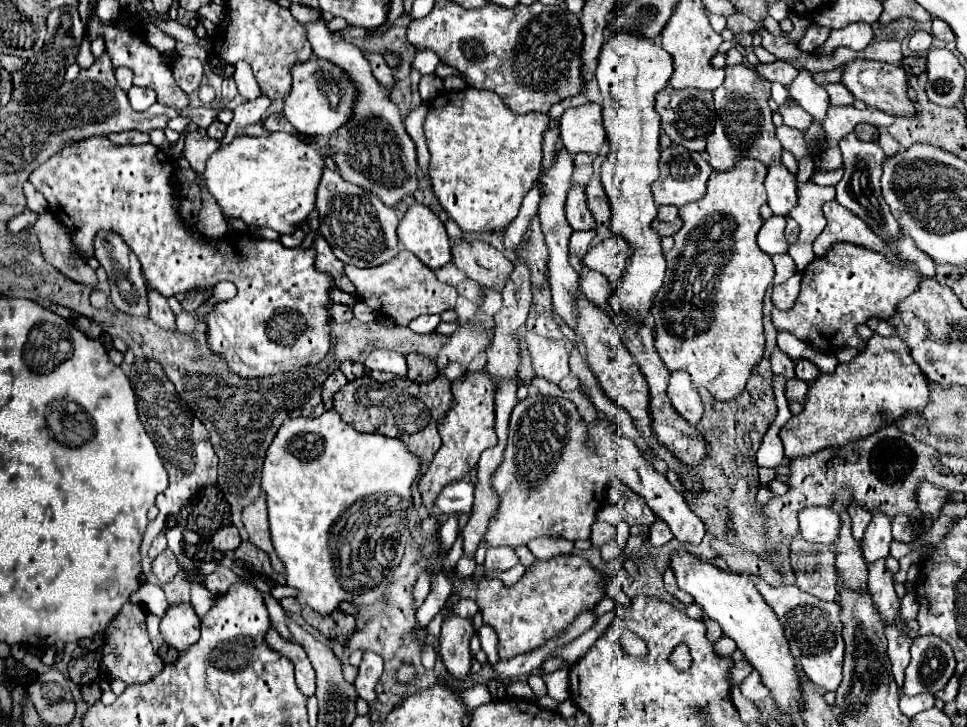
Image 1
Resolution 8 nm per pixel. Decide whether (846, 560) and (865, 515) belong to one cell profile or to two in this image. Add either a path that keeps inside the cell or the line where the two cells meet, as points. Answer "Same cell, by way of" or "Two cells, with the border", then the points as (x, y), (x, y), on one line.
Two cells, with the border (846, 509), (847, 514), (850, 516), (850, 527), (852, 528), (853, 538), (856, 539), (857, 544), (861, 545)

